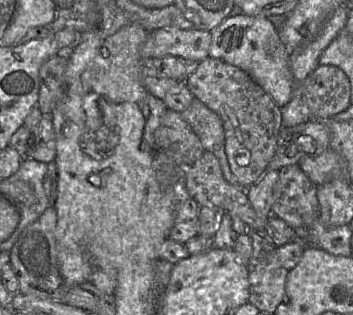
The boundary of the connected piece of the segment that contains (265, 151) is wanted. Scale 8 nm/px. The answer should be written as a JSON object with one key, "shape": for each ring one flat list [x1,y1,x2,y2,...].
{"shape":[[217,58,201,60,185,82,194,97,221,119,230,169,241,187,250,187,265,173,275,154,282,128,280,107,249,74]]}

